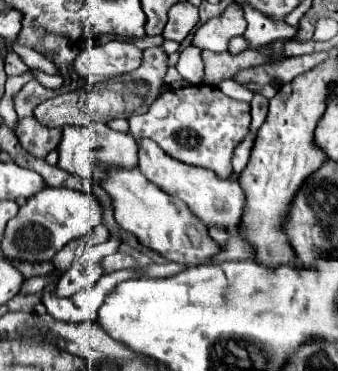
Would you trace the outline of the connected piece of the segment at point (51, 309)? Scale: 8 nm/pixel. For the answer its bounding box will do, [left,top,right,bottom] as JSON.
[42,269,142,323]

